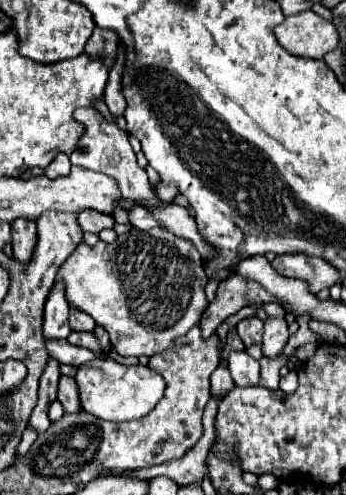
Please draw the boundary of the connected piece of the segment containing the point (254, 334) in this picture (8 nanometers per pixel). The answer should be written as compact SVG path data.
M248 317L248 319L242 319L238 325L238 335L242 339L242 343L246 347L254 345L254 343L262 343L262 329L264 329L264 323L258 319L258 317Z

